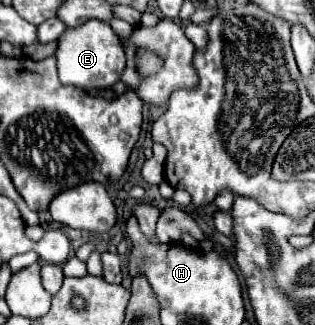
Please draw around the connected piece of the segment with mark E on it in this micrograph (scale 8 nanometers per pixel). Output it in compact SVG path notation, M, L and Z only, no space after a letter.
M86 21L82 27L66 29L58 39L58 75L64 85L74 85L82 91L86 89L110 89L120 81L126 69L126 55L120 37L104 21Z

